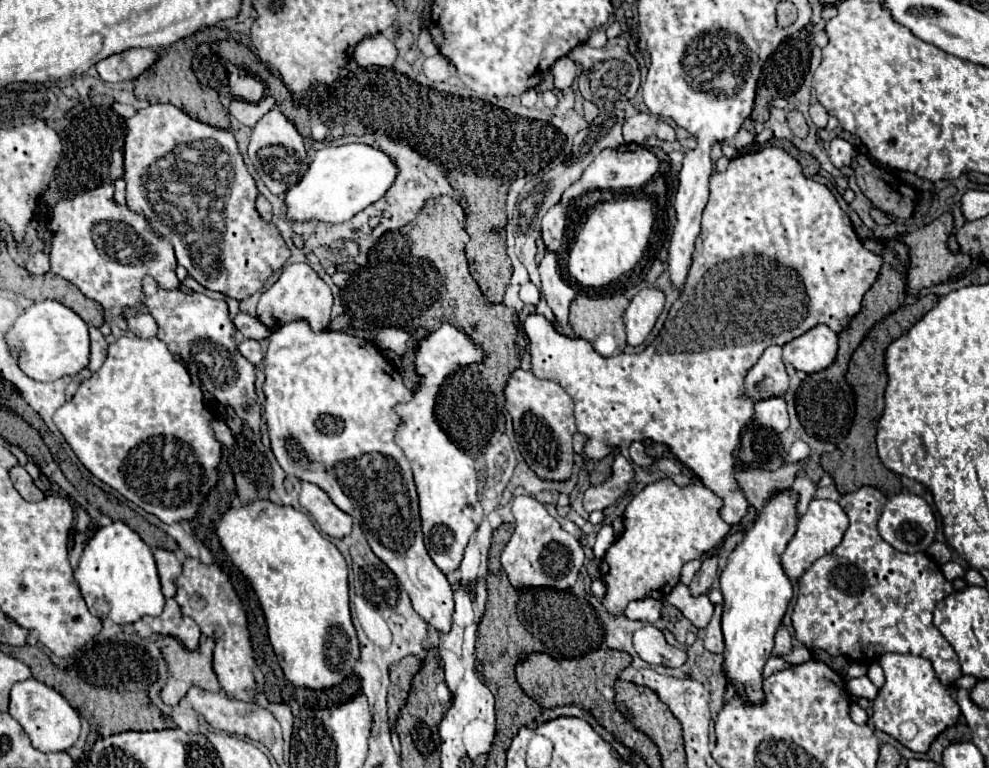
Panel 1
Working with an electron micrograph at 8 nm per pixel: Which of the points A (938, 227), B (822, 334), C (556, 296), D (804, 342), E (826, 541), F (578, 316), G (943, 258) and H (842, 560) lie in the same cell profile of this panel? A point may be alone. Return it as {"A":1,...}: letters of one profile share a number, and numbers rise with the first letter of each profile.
{"A":1,"B":2,"C":3,"D":2,"E":4,"F":5,"G":1,"H":6}

